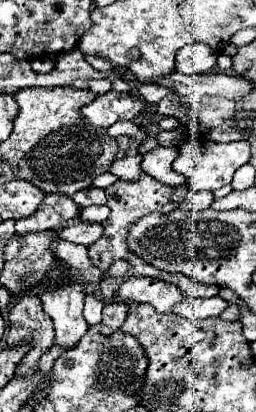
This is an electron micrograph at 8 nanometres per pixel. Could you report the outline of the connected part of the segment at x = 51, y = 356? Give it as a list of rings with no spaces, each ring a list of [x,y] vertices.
[[[54,346],[50,352],[46,352],[42,358],[40,358],[40,364],[38,364],[38,370],[42,370],[42,374],[48,374],[52,370],[52,364],[54,360],[64,352],[64,348],[60,346]]]

